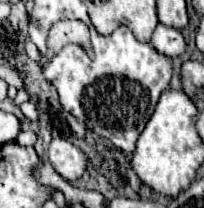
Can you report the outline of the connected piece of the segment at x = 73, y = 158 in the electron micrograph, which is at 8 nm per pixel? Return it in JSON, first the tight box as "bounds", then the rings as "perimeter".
{"bounds":[47,138,87,182],"perimeter":[[[63,138],[51,140],[47,158],[55,172],[61,174],[67,182],[79,180],[87,168],[87,158],[81,154],[81,150]]]}

